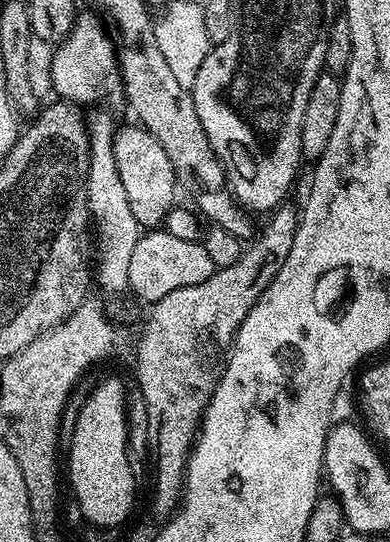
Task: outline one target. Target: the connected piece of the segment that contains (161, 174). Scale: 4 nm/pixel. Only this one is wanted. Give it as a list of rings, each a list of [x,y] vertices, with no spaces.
[[[141,125],[126,127],[114,136],[116,169],[120,169],[120,181],[124,185],[124,194],[128,196],[128,206],[132,208],[132,217],[136,217],[139,228],[158,229],[165,224],[166,214],[175,206],[174,187],[176,180],[172,161],[164,153],[164,145],[152,137]]]

